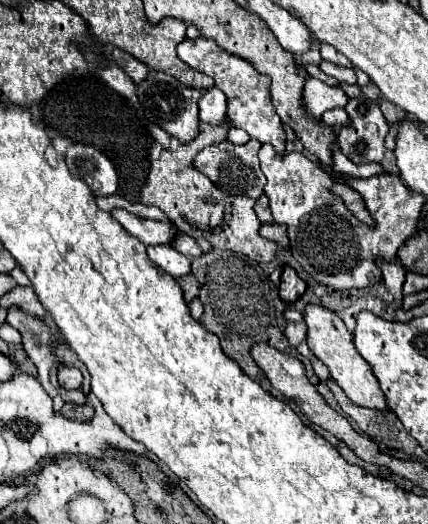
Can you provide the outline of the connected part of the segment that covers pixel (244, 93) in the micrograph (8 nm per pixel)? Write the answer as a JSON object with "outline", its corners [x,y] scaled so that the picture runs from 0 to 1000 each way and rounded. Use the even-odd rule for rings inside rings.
{"outline":[[[463,69],[458,76],[435,73],[411,88],[411,95],[416,95],[421,115],[430,115],[444,130],[486,141],[500,153],[500,164],[528,179],[533,229],[547,244],[575,248],[584,256],[584,263],[593,263],[612,275],[636,275],[645,294],[664,294],[668,256],[659,244],[659,229],[650,225],[650,218],[636,202],[631,149],[621,141],[607,141],[579,115],[528,99],[500,76],[481,76],[477,69]]]}

